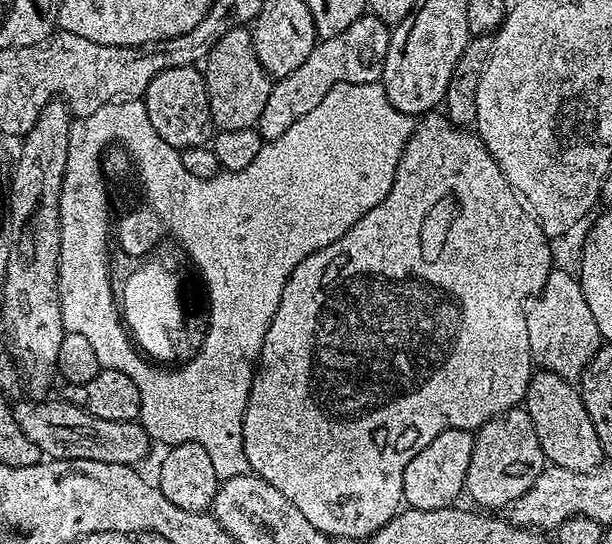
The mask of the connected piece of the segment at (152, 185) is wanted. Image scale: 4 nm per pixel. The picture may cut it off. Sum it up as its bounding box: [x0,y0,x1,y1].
[59,82,413,480]

